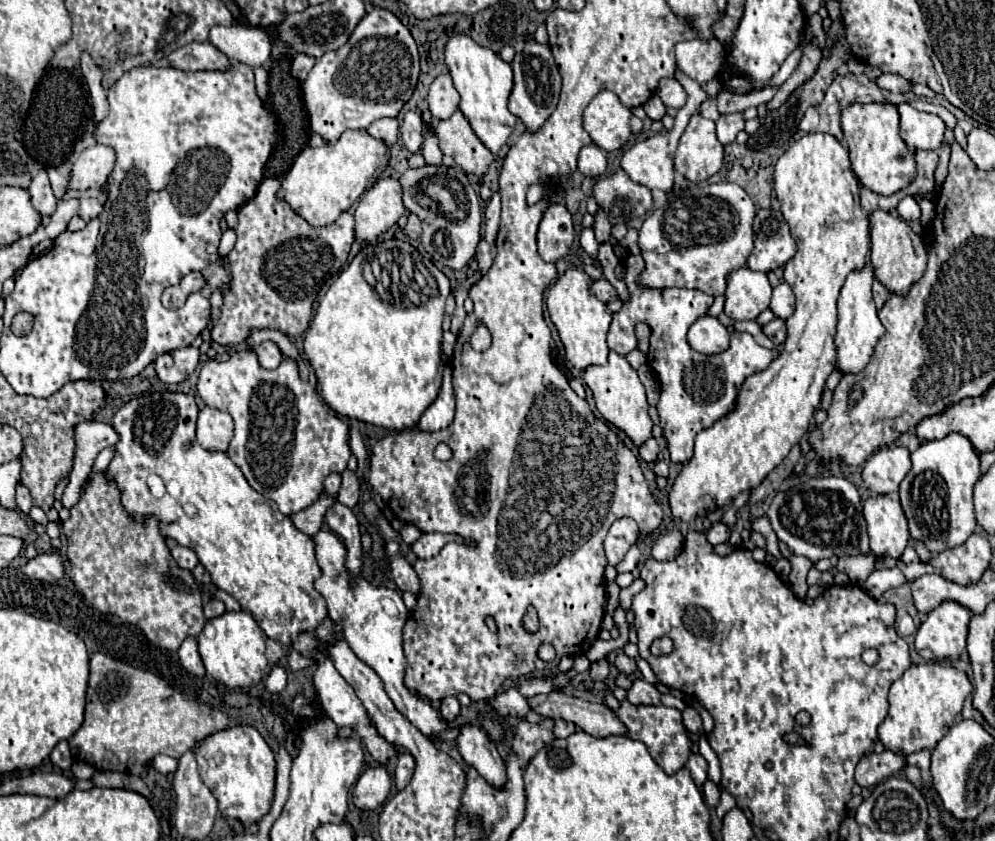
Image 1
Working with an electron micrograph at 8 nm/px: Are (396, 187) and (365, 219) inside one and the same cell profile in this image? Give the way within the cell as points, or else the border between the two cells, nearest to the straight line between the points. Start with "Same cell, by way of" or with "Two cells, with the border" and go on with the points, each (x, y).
Same cell, by way of (381, 191)

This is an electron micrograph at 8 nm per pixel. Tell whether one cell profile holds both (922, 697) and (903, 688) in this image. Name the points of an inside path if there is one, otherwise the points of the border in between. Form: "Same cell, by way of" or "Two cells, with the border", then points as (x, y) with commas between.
Same cell, by way of (907, 701)

